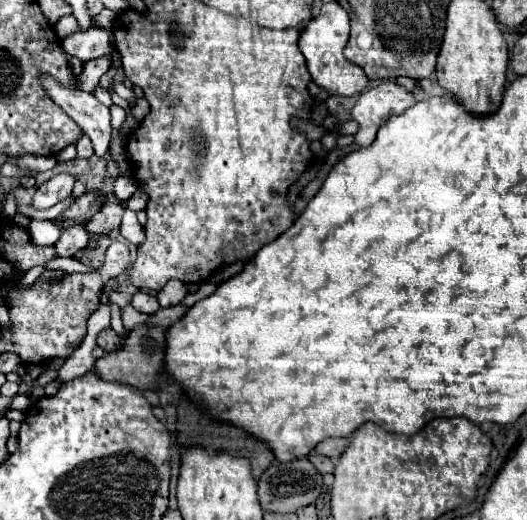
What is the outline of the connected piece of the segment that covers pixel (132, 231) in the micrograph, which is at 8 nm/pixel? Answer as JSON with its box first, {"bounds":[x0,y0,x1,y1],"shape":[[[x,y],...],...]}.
{"bounds":[119,207,145,245],"shape":[[[125,207],[125,213],[123,213],[123,221],[121,221],[119,231],[133,245],[141,245],[145,241],[145,229],[139,225],[135,213],[129,207]]]}

